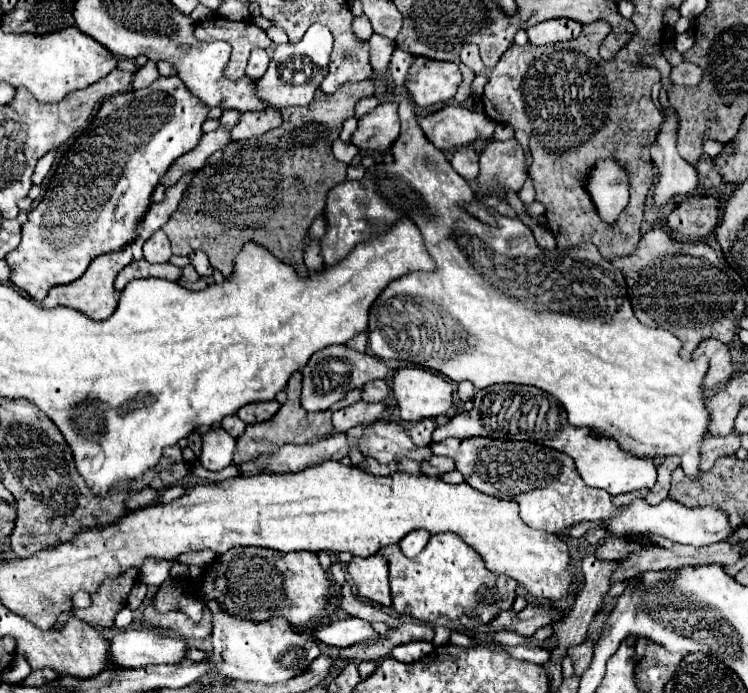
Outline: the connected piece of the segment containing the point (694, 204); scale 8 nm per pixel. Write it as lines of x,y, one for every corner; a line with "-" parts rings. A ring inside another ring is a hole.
688,196
668,214
666,224
678,238
698,242
718,226
718,200
714,196

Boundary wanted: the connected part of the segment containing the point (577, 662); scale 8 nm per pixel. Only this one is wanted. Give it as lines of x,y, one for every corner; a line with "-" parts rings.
586,640
580,646
572,646
568,650
568,656
574,664
576,676
582,676
586,672
586,668
590,666
590,662
592,662
592,640

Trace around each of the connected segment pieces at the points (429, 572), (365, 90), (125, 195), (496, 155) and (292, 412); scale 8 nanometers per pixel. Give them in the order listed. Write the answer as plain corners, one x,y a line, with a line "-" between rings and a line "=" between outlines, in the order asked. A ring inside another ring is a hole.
434,534
432,540
416,558
406,558
400,552
400,546
382,548
380,554
390,564
390,588
392,588
394,610
398,614
432,622
436,632
434,646
448,644
452,630
484,626
492,618
496,618
502,610
510,610
514,604
518,582
512,578
488,572
478,552
472,546
464,544
464,540
460,540
456,534
-
498,594
500,594
500,600
496,600
-
478,604
488,604
488,606
500,604
500,608
472,610
=
370,78
354,84
344,84
334,94
324,94
322,90
318,90
310,106
282,108
280,112
284,122
280,128
270,130
268,134
258,138
230,142
226,148
214,152
206,160
204,168
198,170
192,184
186,188
180,200
180,208
162,228
172,244
172,252
176,256
190,256
194,250
204,250
210,258
212,268
218,270
224,278
232,278
234,258
244,244
256,242
268,248
278,260
292,266
300,278
306,278
308,272
302,262
300,250
302,238
312,220
322,212
328,190
340,182
346,182
346,164
334,158
332,142
340,136
344,120
354,116
354,104
368,96
374,96
374,80
=
160,76
148,88
106,98
90,126
72,142
66,150
68,154
62,156
44,198
28,212
28,222
22,226
22,242
4,258
12,268
10,280
36,302
42,302
52,286
78,280
96,256
126,246
136,236
134,228
152,204
152,190
156,188
160,176
172,166
172,162
200,142
208,110
210,108
188,92
176,76
=
516,140
490,142
480,152
480,174
474,182
476,194
494,194
498,190
518,192
528,178
524,170
524,152
=
294,372
292,378
288,380
288,386
286,386
288,400
282,404
282,408
276,412
276,416
272,416
272,420
268,420
268,422
250,424
246,428
246,432
236,440
236,452
234,452
236,464
252,462
262,454
274,454
284,444
310,444
310,442
316,442
320,438
334,434
332,420
330,420
334,408
324,410
320,414
304,412
304,408
300,406
300,388
302,388
302,372

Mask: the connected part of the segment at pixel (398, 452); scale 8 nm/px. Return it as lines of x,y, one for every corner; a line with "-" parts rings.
382,420
364,428
364,434
360,438
360,450
364,456
376,458
380,464
400,462
404,458
424,462
432,456
432,450
418,448
398,424

